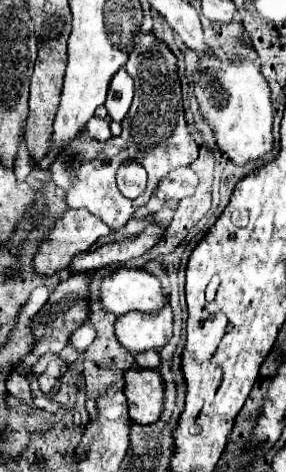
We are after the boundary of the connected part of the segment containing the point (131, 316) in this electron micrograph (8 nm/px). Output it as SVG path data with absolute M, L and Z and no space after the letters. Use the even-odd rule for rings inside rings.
M172 309L156 311L156 315L140 315L132 311L116 321L116 337L120 345L136 355L140 351L160 351L172 337Z

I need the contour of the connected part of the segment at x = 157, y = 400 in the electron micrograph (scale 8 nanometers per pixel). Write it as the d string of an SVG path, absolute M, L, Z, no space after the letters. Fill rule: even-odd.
M130 369L124 375L124 393L128 397L130 419L140 425L156 423L164 405L164 381L158 371Z

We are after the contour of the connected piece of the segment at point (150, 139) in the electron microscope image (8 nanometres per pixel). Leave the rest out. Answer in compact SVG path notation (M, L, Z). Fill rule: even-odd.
M152 31L140 35L138 43L128 55L126 63L128 75L134 79L136 95L132 107L122 121L122 135L112 137L104 143L80 133L70 145L72 161L72 183L64 183L64 155L50 163L52 181L66 193L66 203L70 209L88 209L92 215L100 217L114 231L122 229L138 211L146 205L152 193L158 189L158 183L178 167L190 165L198 157L198 145L186 129L184 105L182 105L182 87L178 79L178 63L168 45L154 37ZM136 159L148 171L148 187L144 195L130 201L116 187L116 169L120 163Z

